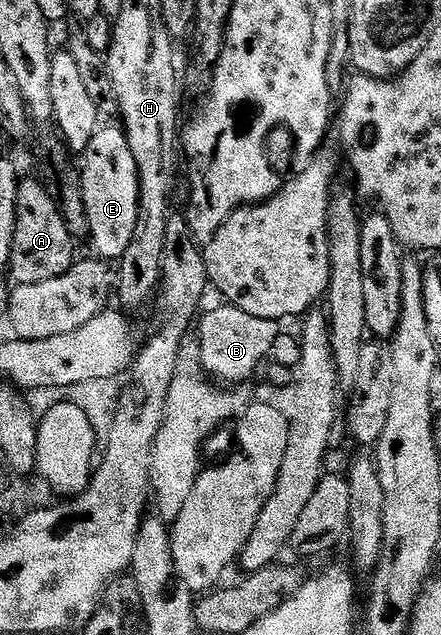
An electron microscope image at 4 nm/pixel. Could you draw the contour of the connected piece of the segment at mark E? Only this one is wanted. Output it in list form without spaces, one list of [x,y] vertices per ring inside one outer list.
[[[122,128],[96,129],[89,147],[81,155],[83,161],[83,198],[85,199],[85,211],[89,219],[89,241],[95,244],[95,249],[100,258],[120,259],[125,255],[129,245],[133,243],[135,232],[139,230],[139,171],[133,157],[133,151],[127,142],[126,132]]]

